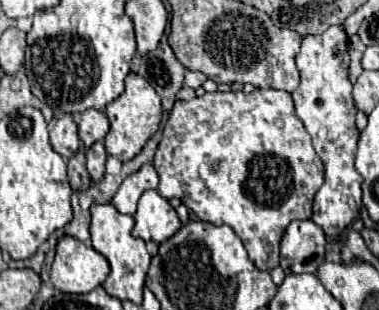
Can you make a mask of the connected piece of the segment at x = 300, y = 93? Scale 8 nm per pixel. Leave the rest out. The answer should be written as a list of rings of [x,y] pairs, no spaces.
[[[331,26],[327,28],[323,34],[317,36],[305,36],[301,50],[297,54],[297,68],[301,72],[301,84],[297,86],[297,90],[293,92],[293,100],[295,100],[295,112],[297,116],[303,120],[307,132],[313,138],[313,148],[317,152],[317,156],[323,160],[325,164],[325,182],[319,188],[319,192],[315,194],[315,202],[313,202],[313,216],[311,220],[323,228],[323,232],[329,238],[339,236],[357,216],[361,210],[361,184],[363,178],[355,168],[355,152],[357,152],[357,138],[359,132],[355,128],[355,114],[357,108],[353,104],[353,96],[351,96],[351,82],[347,78],[349,72],[349,50],[347,50],[347,34],[343,30],[343,26]]]

